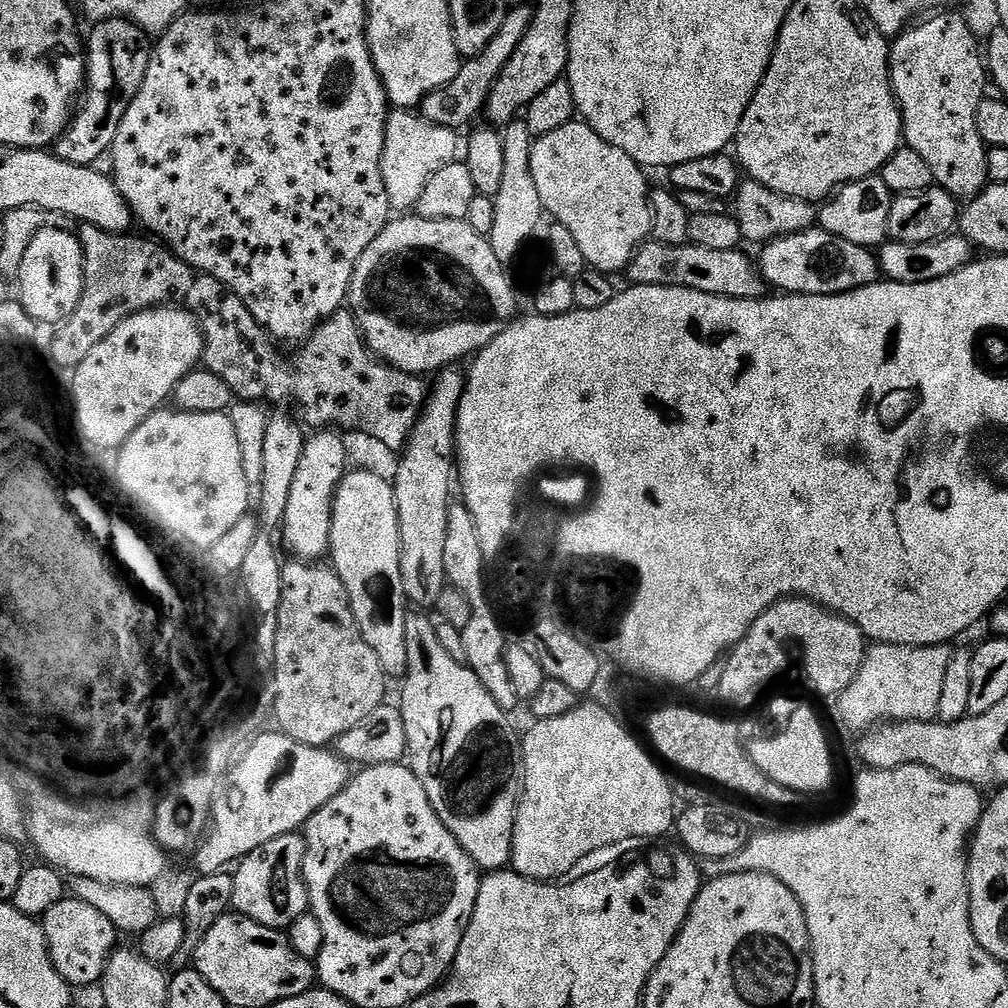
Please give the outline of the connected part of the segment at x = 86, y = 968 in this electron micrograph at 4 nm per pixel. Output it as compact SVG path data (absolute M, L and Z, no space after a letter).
M65 898L42 917L42 923L50 958L67 984L94 984L103 977L104 967L118 944L118 929L112 925L110 918L106 918L106 914L102 914L102 910L86 906L86 902L75 898Z

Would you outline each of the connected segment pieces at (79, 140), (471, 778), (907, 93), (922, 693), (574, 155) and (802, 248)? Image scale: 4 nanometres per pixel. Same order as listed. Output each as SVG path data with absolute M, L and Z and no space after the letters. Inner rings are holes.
M119 18L104 20L91 30L93 32L89 36L87 33L86 36L86 92L88 88L88 97L84 100L84 109L81 110L80 117L77 120L75 117L71 127L54 145L54 155L59 160L81 166L90 166L98 154L106 154L110 151L114 138L118 134L118 126L122 126L122 118L126 118L126 110L130 110L130 102L134 102L142 86L142 78L146 78L146 70L152 61L153 49L149 33L142 31L132 20Z
M420 610L409 611L406 615L406 662L408 663L408 671L402 677L404 689L400 692L400 701L398 707L402 714L402 722L406 726L406 763L412 772L418 778L418 782L422 782L422 790L426 790L426 798L430 800L430 806L434 806L434 814L438 814L438 818L442 818L442 822L446 826L446 830L450 830L450 834L454 834L454 838L462 846L462 850L466 850L466 854L470 856L477 868L485 873L498 872L509 867L512 859L512 835L514 834L514 826L516 825L516 806L522 791L522 776L518 771L518 744L512 741L512 732L508 729L508 720L505 709L498 706L498 702L494 702L494 698L490 698L490 694L486 690L486 686L482 686L482 682L472 672L467 664L459 664L454 662L454 658L450 658L449 652L442 646L442 641L438 639L436 633L436 624L431 620L431 615L425 614Z
M952 10L929 15L915 26L891 41L888 53L892 92L900 108L900 117L904 127L903 143L912 148L930 166L933 181L944 188L957 201L973 200L979 192L988 187L988 148L976 125L976 112L980 103L986 98L986 60L982 55L981 45L971 32L963 15Z
M873 643L864 653L864 661L854 682L850 682L835 701L841 722L860 734L885 722L931 721L939 710L943 678L952 654L953 649L948 644L915 648Z
M573 119L571 124L562 126L562 130L554 130L554 134L535 137L530 154L530 173L538 188L543 211L549 217L552 215L555 223L566 226L566 230L574 234L589 269L605 274L623 273L636 256L636 251L651 237L652 215L648 206L650 187L644 177L645 169L636 164L626 150L610 146L610 142L606 142L583 120Z
M819 226L805 232L780 236L759 249L760 277L769 289L794 296L833 296L865 288L881 279L880 261L873 249L854 246L846 238L838 238Z

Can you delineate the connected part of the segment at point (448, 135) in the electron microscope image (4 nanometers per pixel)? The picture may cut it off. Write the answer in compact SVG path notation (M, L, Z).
M396 110L386 122L386 138L382 150L382 178L388 195L388 207L404 214L415 209L426 182L442 170L442 166L457 163L456 147L460 140L457 129L438 126L425 120L423 115L412 110Z

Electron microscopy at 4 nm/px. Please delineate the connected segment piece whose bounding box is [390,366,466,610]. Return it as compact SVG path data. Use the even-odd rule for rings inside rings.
M449 366L435 373L428 389L428 401L420 412L407 445L399 457L396 477L390 483L398 506L400 535L400 574L404 599L420 610L435 609L438 594L446 587L446 522L454 492L454 453L456 451L456 415L466 379L459 367Z

